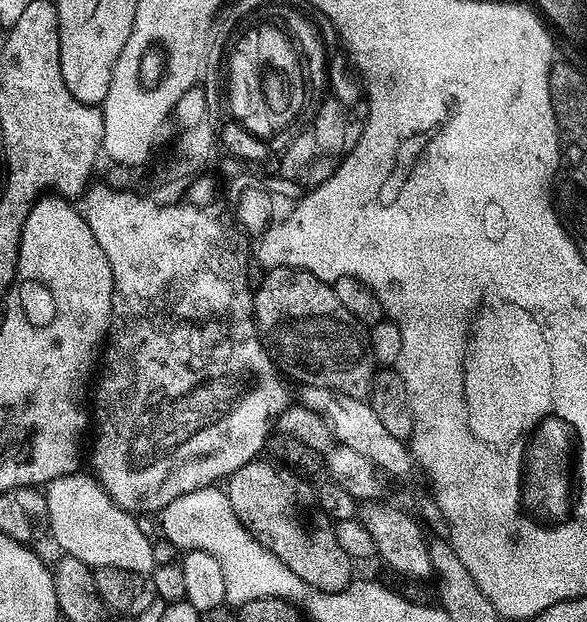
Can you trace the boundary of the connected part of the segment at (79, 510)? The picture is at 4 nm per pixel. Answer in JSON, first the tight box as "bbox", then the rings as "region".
{"bbox":[44,473,156,575],"region":[[[82,473],[61,474],[46,483],[44,493],[48,500],[49,537],[54,537],[54,542],[62,554],[76,556],[76,560],[84,560],[84,564],[91,568],[128,568],[128,572],[153,575],[156,565],[154,546],[150,543],[149,536],[142,531],[142,526],[138,523],[141,521],[129,510],[115,504],[93,473]]]}

